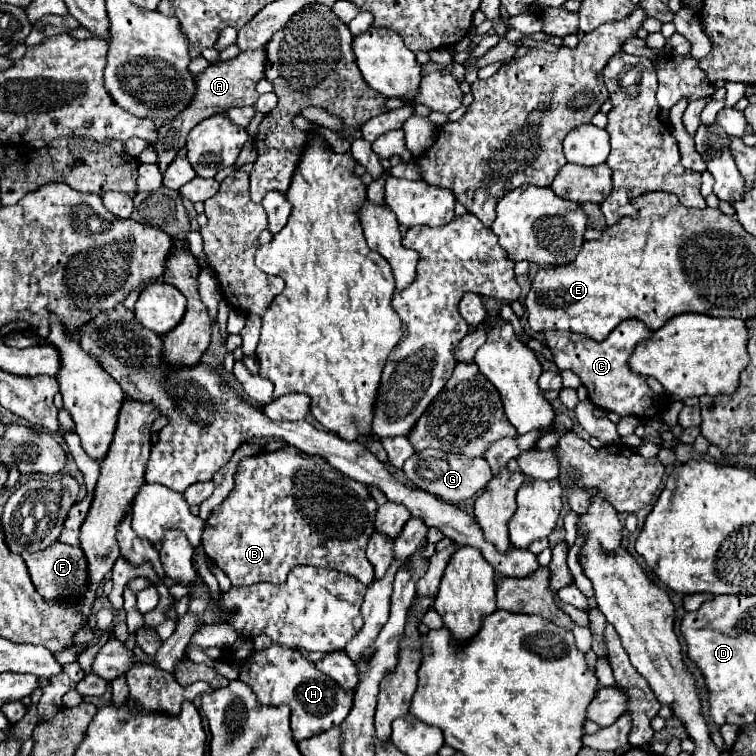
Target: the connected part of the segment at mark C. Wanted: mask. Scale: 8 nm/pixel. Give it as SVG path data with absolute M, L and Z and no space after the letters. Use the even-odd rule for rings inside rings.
M636 319L622 321L604 341L592 341L584 335L566 331L544 333L546 345L550 347L558 369L574 371L580 377L582 385L586 385L588 397L598 409L618 415L636 415L640 419L654 419L670 407L670 397L654 395L642 375L632 375L632 371L628 371L628 355L634 351L636 343L640 343L640 339L646 339L648 335L650 331L646 329L646 325Z

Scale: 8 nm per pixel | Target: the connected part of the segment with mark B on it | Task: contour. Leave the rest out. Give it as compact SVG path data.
M288 445L288 449L278 449L272 453L260 453L244 457L238 465L236 487L230 495L210 513L204 533L202 547L206 557L218 565L232 585L252 585L252 583L272 583L280 585L286 581L288 573L298 565L314 565L344 571L364 585L374 581L374 567L366 559L366 543L374 533L376 501L372 499L368 487L340 475L334 467L328 467L318 455L306 455L300 449Z

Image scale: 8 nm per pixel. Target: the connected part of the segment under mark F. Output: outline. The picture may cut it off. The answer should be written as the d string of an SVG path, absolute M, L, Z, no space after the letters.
M52 543L48 549L38 551L38 553L22 553L22 559L28 567L28 573L32 577L32 583L44 599L70 599L78 601L82 597L82 591L86 591L88 583L88 573L86 573L86 559L80 551L80 547L68 547L64 543Z

